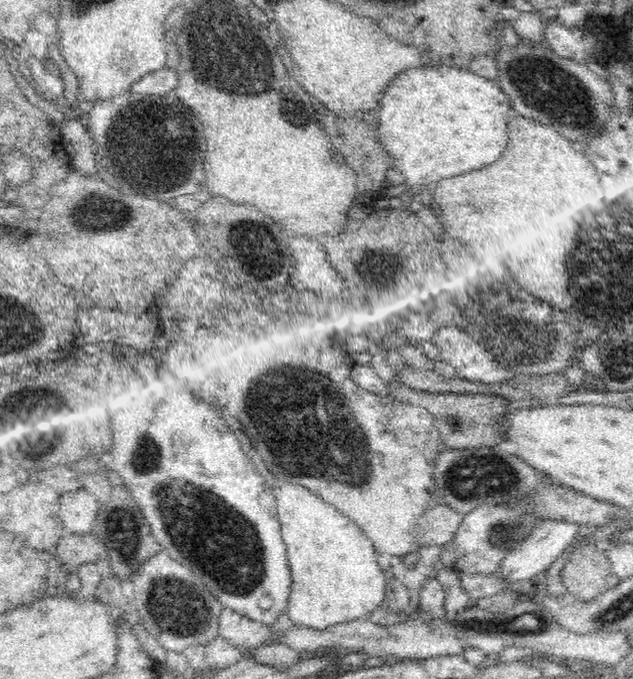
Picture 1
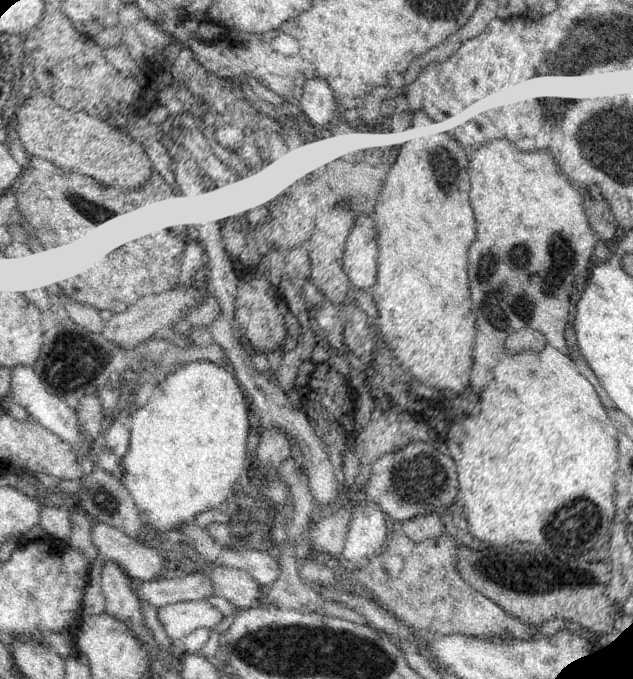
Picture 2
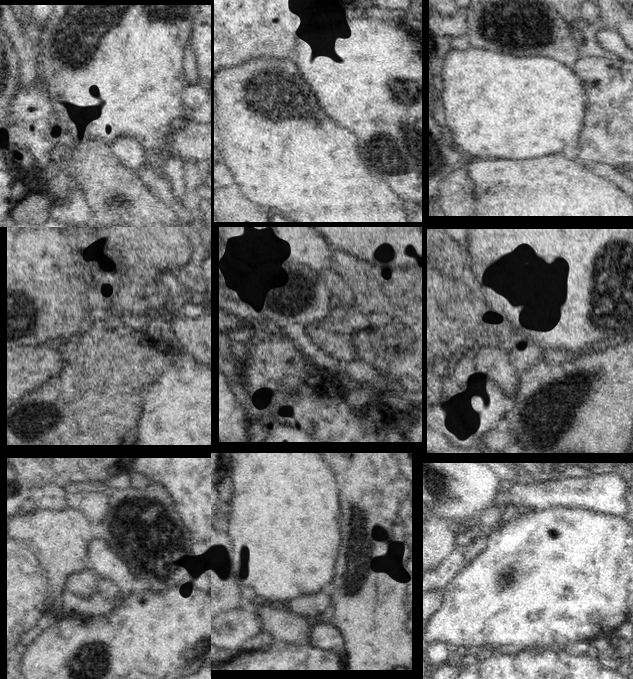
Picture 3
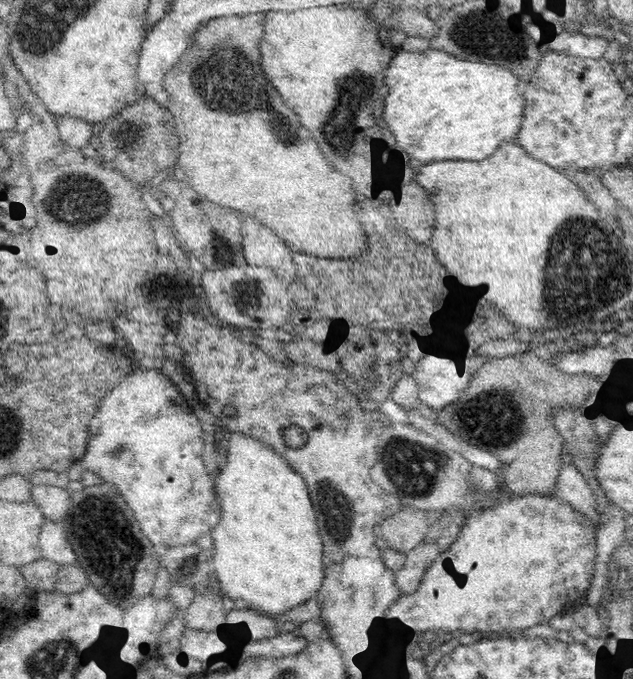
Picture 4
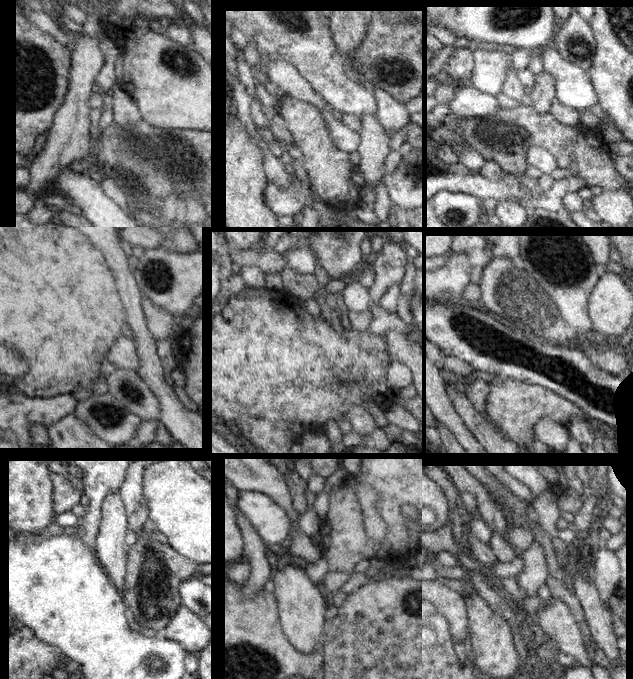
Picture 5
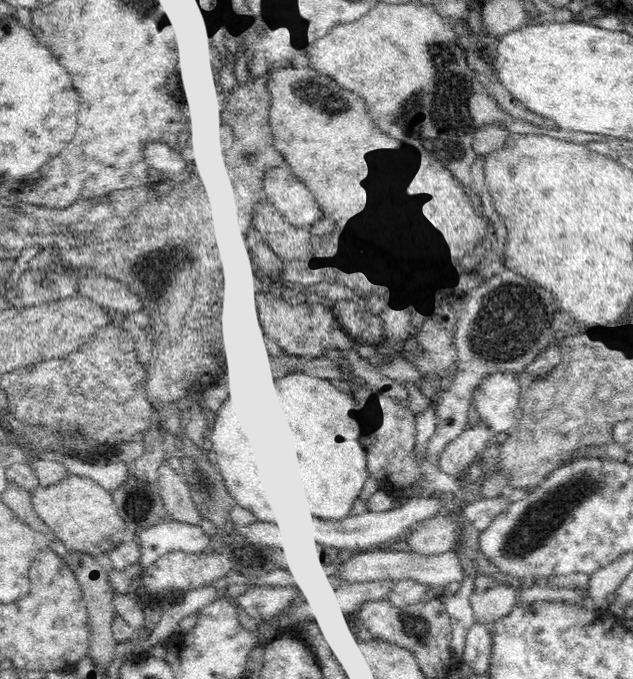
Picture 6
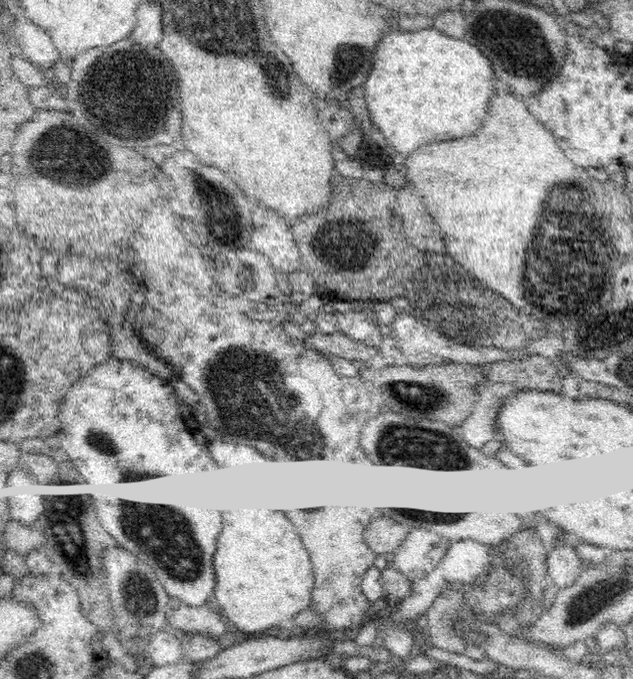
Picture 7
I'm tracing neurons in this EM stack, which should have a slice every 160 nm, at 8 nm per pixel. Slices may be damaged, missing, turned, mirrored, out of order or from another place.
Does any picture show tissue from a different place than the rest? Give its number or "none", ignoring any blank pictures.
5

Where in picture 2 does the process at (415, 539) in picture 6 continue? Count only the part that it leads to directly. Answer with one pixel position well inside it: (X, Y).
(238, 588)

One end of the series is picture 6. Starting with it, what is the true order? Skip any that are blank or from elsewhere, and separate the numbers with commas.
6, 2, 3, 4, 7, 1

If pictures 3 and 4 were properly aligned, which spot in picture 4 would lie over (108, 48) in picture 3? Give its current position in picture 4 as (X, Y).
(68, 42)

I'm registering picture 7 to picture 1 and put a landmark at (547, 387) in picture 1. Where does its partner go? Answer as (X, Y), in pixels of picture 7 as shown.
(492, 367)

